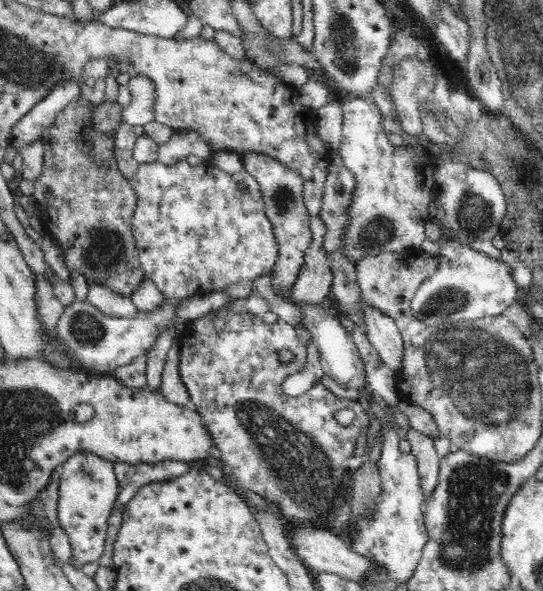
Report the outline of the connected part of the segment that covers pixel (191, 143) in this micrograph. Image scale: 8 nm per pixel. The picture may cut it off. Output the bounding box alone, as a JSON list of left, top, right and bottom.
[157,129,214,166]

